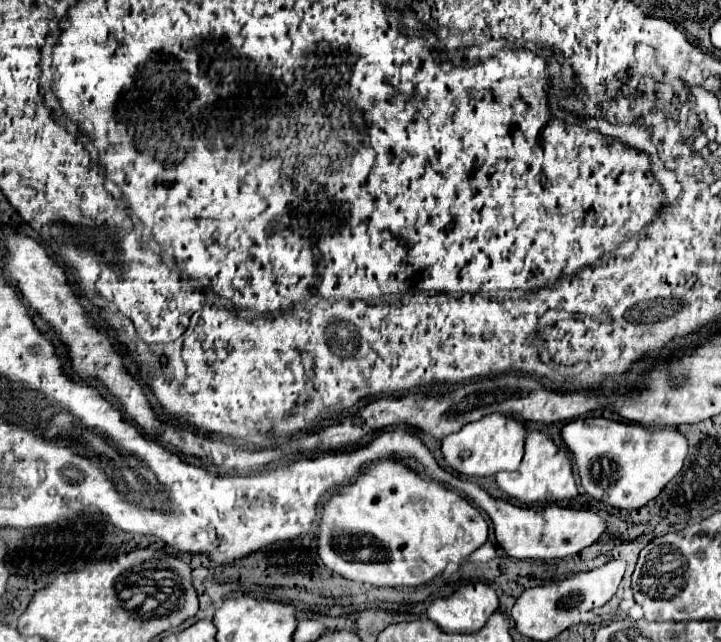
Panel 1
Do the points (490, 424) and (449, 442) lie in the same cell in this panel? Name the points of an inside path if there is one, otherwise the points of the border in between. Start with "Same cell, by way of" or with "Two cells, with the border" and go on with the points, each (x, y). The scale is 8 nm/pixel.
Same cell, by way of (470, 434)

